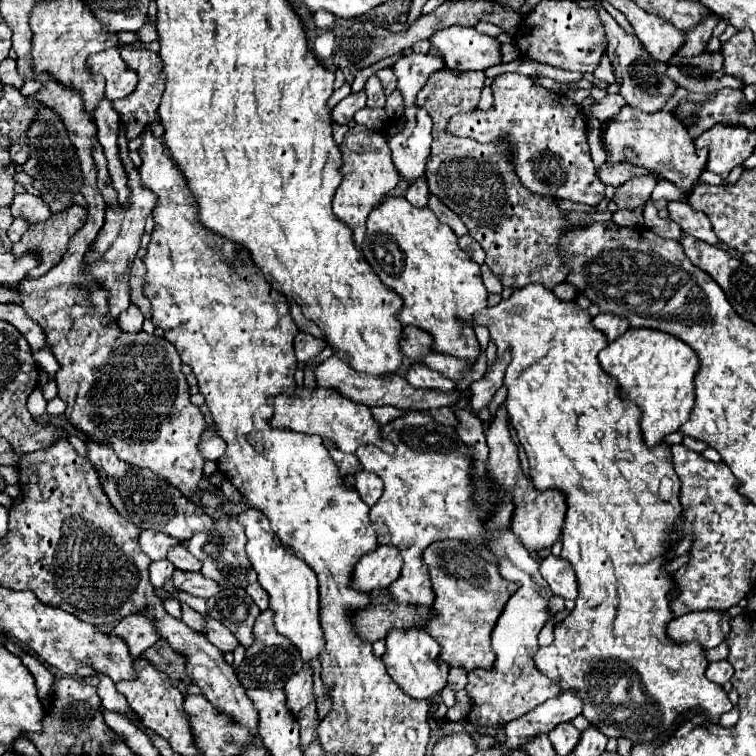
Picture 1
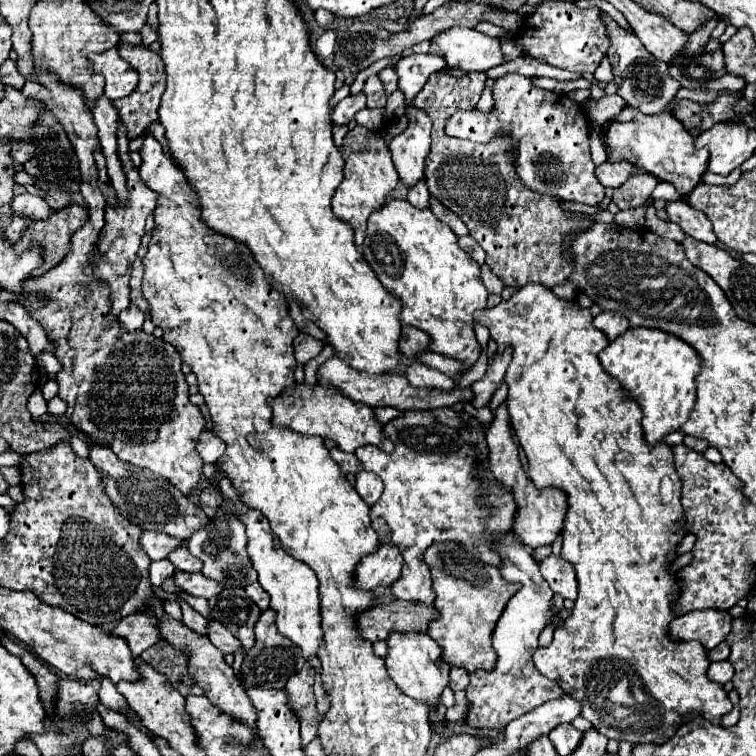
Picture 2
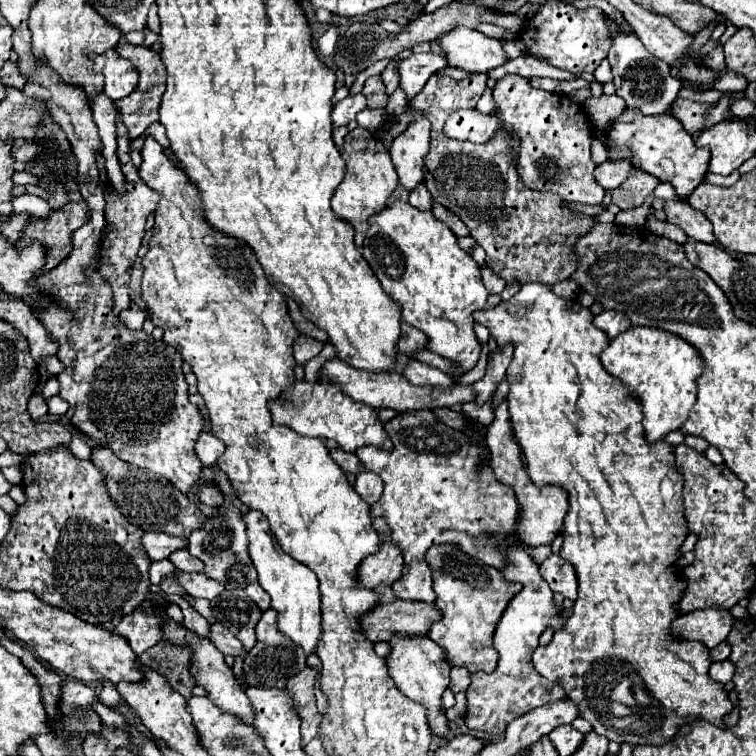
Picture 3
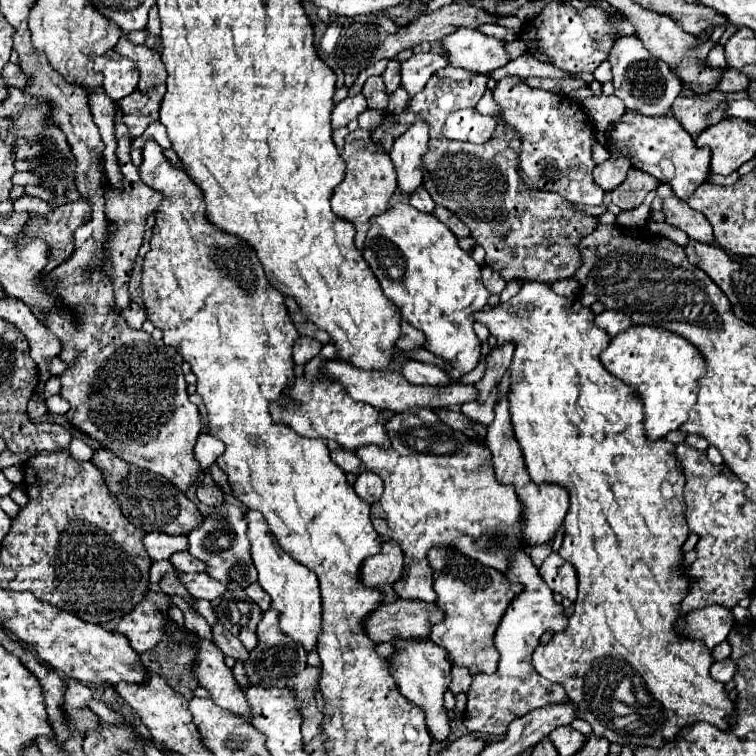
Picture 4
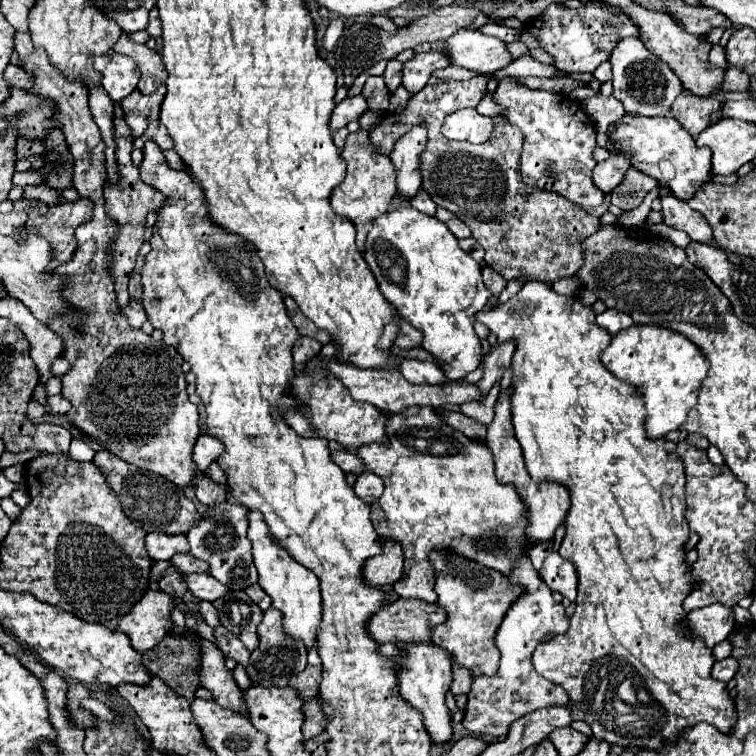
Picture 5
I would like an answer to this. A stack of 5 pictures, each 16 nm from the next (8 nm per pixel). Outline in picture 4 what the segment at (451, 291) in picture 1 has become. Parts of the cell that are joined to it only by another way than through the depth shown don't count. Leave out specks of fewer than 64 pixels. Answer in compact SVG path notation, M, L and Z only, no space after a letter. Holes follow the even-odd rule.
M398 202L380 216L374 216L370 220L370 230L364 242L362 256L370 264L384 294L400 308L402 320L406 320L408 324L426 334L428 340L426 350L452 364L448 376L460 378L462 374L470 372L480 360L480 340L472 330L474 324L472 314L486 306L490 292L482 284L480 266L472 260L468 252L464 252L458 246L458 238L450 232L450 228L440 220L436 220L436 216L420 212L406 202Z

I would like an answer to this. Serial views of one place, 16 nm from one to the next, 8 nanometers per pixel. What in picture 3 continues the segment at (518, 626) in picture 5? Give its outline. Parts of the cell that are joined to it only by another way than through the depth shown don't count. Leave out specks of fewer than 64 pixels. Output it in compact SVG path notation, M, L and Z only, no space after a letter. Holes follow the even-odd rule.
M504 536L500 552L504 554L504 568L500 570L502 576L506 580L518 580L522 584L522 590L508 602L494 632L494 648L500 656L496 670L490 674L470 674L472 682L466 690L468 714L464 720L470 729L496 734L504 733L508 722L512 722L514 718L550 700L564 698L564 690L558 684L552 684L548 678L540 676L536 668L532 668L532 652L538 648L538 636L542 634L542 630L548 626L552 626L554 630L564 626L564 618L552 602L552 590L540 576L538 566L528 554L528 550L514 536Z

